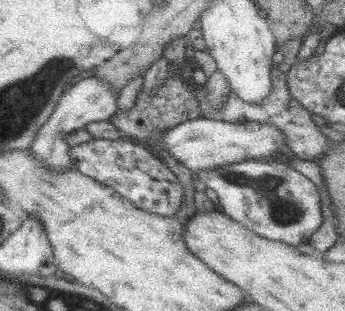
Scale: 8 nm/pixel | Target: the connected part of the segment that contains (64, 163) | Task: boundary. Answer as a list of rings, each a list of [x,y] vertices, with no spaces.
[[[95,75],[70,85],[54,113],[40,129],[33,146],[31,146],[31,152],[35,152],[39,162],[48,169],[54,171],[71,169],[74,160],[71,159],[70,143],[65,140],[66,134],[84,129],[85,125],[95,121],[109,121],[118,112],[117,96],[118,94],[115,94],[115,90],[109,82],[97,78]]]

